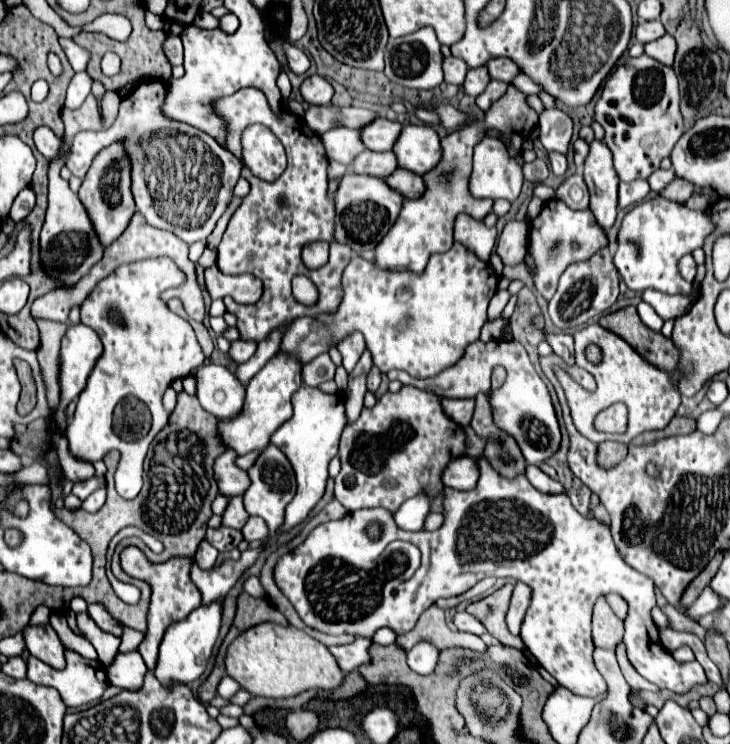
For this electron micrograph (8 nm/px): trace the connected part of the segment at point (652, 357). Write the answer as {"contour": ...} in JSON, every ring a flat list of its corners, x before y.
{"contour":[[626,306,618,312,600,318,600,326,622,336,636,352,640,352,648,362,672,372,680,360,680,350,662,332,654,332,642,324,634,306]]}

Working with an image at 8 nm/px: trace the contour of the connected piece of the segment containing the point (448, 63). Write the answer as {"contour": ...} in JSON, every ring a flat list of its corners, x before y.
{"contour":[[444,58,444,78,448,84,456,84,456,86,462,86,464,80,466,80,466,72,468,72,468,66,464,60,460,58]]}

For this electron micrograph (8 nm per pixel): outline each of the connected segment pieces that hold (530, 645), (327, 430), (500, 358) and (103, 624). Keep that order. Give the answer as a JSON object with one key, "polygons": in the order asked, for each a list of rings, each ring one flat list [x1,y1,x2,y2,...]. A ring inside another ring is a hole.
{"polygons":[[[480,458,480,480,478,486,470,492,460,492,452,488,444,488,444,526,434,532,406,532,400,530,394,522,390,510,384,508,364,508,346,514,340,520,330,520,316,526,310,536,298,546,294,552,280,558,274,578,284,596,292,602,300,618,306,626,316,628,326,634,352,634,352,636,372,636,378,628,392,628,398,634,404,634,414,628,418,616,432,606,438,598,458,596,470,590,476,582,486,576,508,576,514,580,522,580,532,588,532,604,526,612,522,624,522,640,532,656,538,660,542,668,546,668,560,686,568,688,578,696,596,698,600,688,596,688,596,670,590,670,590,618,592,606,596,604,598,596,606,592,620,592,620,596,628,603,628,614,624,620,625,633,623,643,628,652,628,660,644,676,648,682,656,684,658,688,668,688,676,694,686,694,698,684,706,684,708,678,704,668,698,662,676,662,674,656,662,646,658,626,654,624,650,610,656,604,656,592,652,578,634,570,624,562,618,554,618,548,612,540,610,526,594,516,582,516,570,502,566,494,542,494,538,492,528,478,514,478,506,480],[378,520,382,524,382,538,380,542,372,542,366,538,366,526],[392,540,408,540,422,550,422,564,414,572,414,576,394,588,376,588,372,586,370,566,374,558,390,544]],[[302,386,292,396,294,416,284,422,272,436,272,444,278,446,290,460,296,480,298,480,298,492,294,500,286,506,284,524,280,526,278,534,290,532,298,524,306,520,310,510,318,504,318,500,324,496,326,478,328,478,328,464,338,454,338,440,344,430,344,400,338,394,324,394,318,388]],[[480,340,468,346,464,352,464,358,450,366,448,370,440,372,436,378,414,378,404,370,390,370,386,374,390,380,398,380,402,384,416,386,420,390,432,392,436,396,452,396,452,398,474,398,478,392,490,392,492,394,492,406,494,406,494,418,496,424,502,430,508,430,520,442,520,448,524,450,524,458,528,458,528,464,540,466,548,458,552,458,560,448,560,422,550,398,550,392,542,378,536,374,526,350,522,344,506,342,506,340,492,340,488,344,482,344],[504,366,506,368,506,380,496,390,490,392,490,376,492,368]],[[90,606,88,608,88,614,92,616,92,620,106,632,112,632,112,634,120,634,122,632,122,626,106,612,102,610,102,606]]]}

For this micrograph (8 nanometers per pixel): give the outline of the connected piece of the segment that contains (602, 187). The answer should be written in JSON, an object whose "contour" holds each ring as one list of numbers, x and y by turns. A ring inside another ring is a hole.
{"contour":[[594,140,590,144,590,154,584,162,584,180,590,193,590,210,596,214,596,220,600,222,600,226,604,226,604,230,610,230,618,210,618,174,612,166,612,154,608,146,600,140]]}

